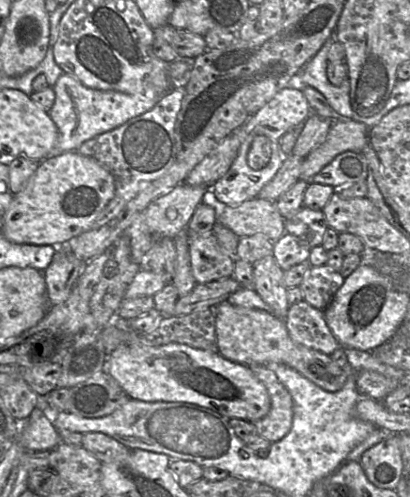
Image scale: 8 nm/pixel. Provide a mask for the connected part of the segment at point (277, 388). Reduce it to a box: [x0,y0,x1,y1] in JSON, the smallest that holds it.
[248,364,292,443]

